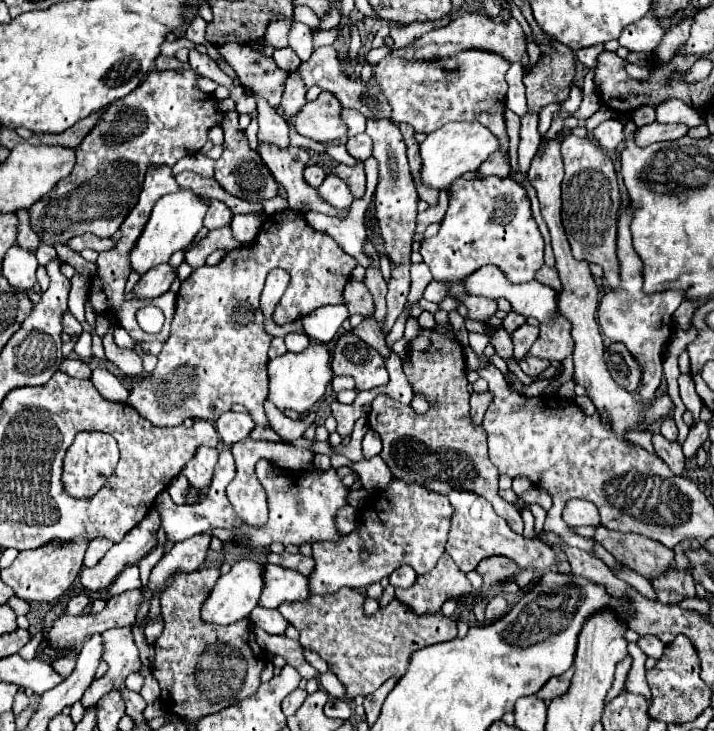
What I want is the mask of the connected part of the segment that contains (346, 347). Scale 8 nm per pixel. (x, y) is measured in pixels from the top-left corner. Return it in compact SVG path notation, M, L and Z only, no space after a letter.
M344 335L336 341L332 369L334 375L354 377L358 391L368 391L386 385L388 381L384 357L376 349L370 349L356 335Z

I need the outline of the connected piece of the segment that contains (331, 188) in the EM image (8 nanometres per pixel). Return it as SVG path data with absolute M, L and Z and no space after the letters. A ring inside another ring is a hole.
M328 175L324 179L324 183L318 187L318 195L322 199L326 199L326 203L336 205L336 209L346 209L354 201L350 189L346 187L346 183L338 177L332 177L332 175Z

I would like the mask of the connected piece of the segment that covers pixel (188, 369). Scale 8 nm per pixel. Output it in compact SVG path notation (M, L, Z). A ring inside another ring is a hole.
M284 209L280 213L266 217L252 245L228 251L218 265L198 267L186 281L182 281L172 331L158 355L158 365L152 375L146 375L140 383L136 383L136 387L130 391L128 397L128 403L142 417L146 417L150 423L158 427L174 427L182 425L184 419L216 421L222 413L230 411L234 403L242 403L256 421L256 425L270 427L268 417L264 413L264 401L268 397L266 369L268 369L268 345L272 337L264 333L264 315L260 311L260 293L264 289L266 275L274 267L280 267L290 275L288 289L284 291L274 311L274 321L278 325L284 325L310 315L318 307L342 305L344 285L352 277L352 271L358 267L358 261L348 253L344 253L342 247L338 247L330 235L312 229L302 217L304 215L300 211L292 209Z

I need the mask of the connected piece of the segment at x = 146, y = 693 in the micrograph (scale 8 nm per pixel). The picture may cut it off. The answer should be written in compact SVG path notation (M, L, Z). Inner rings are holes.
M146 675L146 681L144 681L144 687L142 687L140 695L142 695L148 703L154 703L154 701L160 699L160 687L158 687L158 681L156 681L152 675Z

